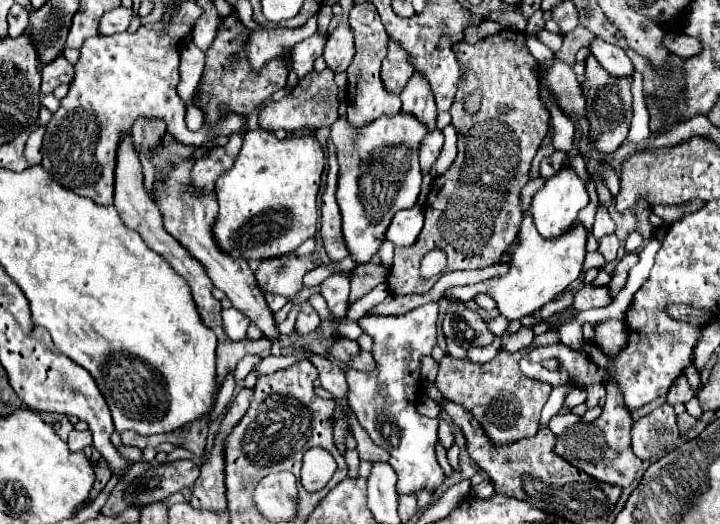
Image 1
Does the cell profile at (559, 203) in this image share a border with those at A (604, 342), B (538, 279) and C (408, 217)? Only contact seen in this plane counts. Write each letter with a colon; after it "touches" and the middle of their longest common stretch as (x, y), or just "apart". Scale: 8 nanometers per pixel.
A: apart
B: touches (541, 234)
C: apart

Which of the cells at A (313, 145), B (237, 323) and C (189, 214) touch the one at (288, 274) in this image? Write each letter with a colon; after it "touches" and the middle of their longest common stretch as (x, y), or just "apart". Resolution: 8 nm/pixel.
A: touches (275, 256)
B: apart
C: touches (258, 285)

